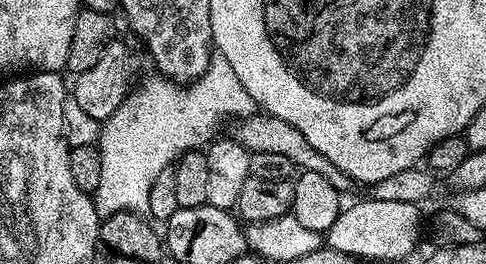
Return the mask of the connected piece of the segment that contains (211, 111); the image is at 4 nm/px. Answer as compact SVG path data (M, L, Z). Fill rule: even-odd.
M216 56L208 70L195 82L177 84L163 76L133 89L123 104L103 119L98 149L102 156L102 177L94 195L101 219L111 214L148 214L150 188L154 176L169 169L188 150L207 147L217 137L223 118L243 120L257 113L256 101L234 76L234 68L225 58Z

